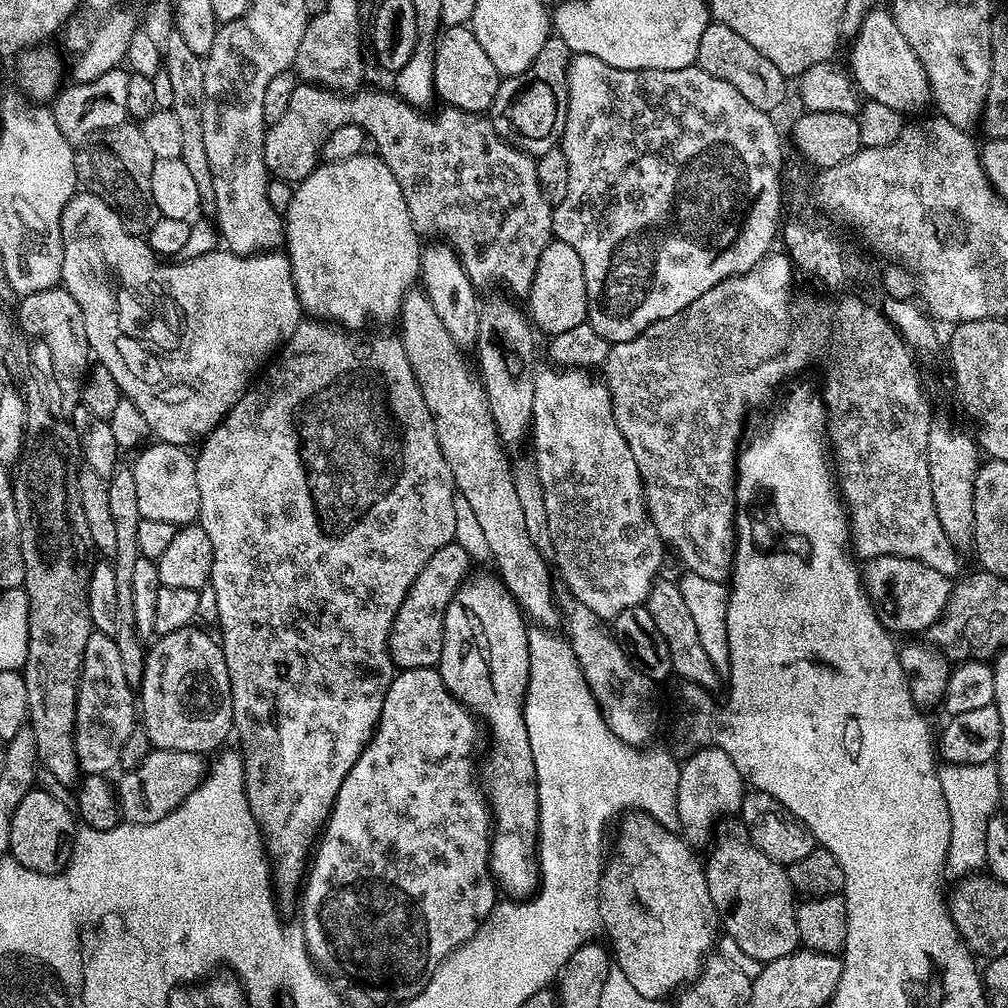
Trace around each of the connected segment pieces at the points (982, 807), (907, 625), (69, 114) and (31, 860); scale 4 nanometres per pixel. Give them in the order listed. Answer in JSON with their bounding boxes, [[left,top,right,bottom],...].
[[939,764,1001,878],[862,556,953,634],[51,67,129,146],[8,791,78,876]]

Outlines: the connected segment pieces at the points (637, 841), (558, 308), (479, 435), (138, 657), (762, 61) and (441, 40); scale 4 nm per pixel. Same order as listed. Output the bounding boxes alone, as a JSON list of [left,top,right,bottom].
[[600,812,718,1000],[526,238,587,338],[398,286,562,629],[107,466,145,690],[695,22,789,114],[434,24,502,113]]

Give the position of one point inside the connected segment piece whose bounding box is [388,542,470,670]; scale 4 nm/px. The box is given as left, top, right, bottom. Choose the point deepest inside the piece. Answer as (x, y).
(415, 641)

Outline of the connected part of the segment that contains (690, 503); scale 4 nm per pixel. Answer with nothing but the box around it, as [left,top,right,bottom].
[602,254,828,584]

